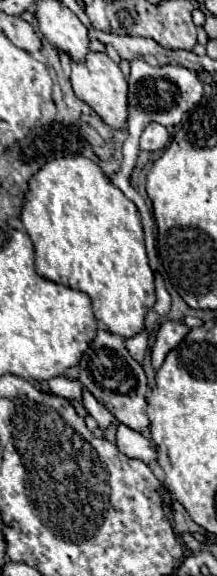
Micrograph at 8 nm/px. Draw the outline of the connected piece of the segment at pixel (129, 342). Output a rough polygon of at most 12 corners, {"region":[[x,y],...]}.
{"region":[[147,330],[125,340],[129,354],[143,362],[147,350]]}

